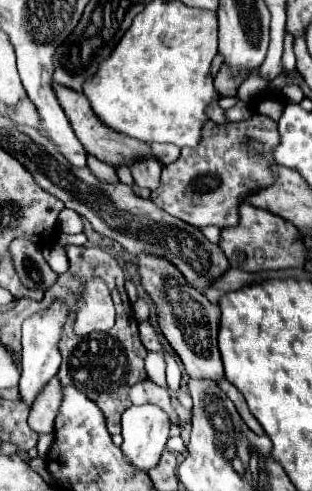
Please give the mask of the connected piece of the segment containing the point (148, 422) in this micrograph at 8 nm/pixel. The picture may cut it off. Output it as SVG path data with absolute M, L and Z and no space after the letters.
M156 404L130 406L122 414L122 452L136 470L150 470L160 460L170 430L168 414Z

